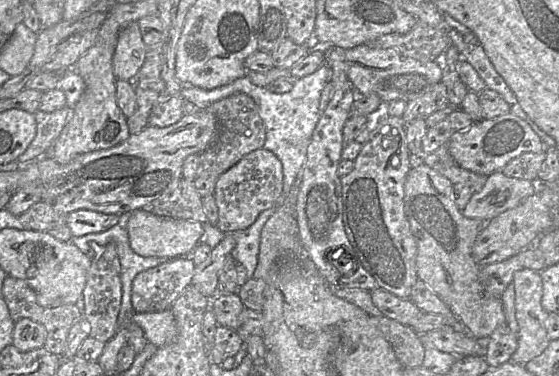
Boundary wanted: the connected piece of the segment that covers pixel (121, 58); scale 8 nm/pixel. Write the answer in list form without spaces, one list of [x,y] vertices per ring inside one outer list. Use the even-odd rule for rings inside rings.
[[[138,21],[122,28],[113,56],[113,71],[116,79],[134,80],[145,61],[147,50]]]

